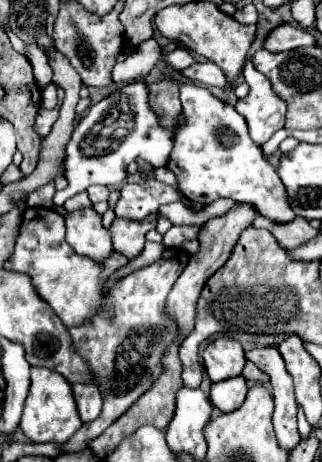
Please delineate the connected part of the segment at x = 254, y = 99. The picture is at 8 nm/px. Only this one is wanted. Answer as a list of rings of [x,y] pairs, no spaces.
[[[248,58],[244,66],[244,80],[250,84],[250,94],[238,100],[236,110],[246,118],[252,140],[262,146],[284,126],[286,100],[282,100],[274,92],[272,82],[254,68],[252,58]]]

